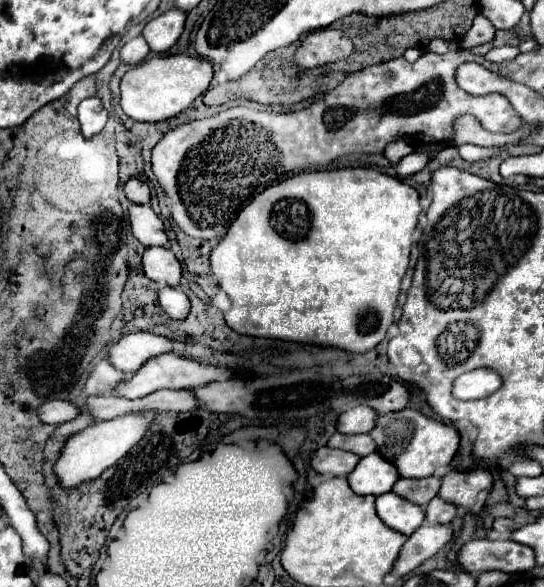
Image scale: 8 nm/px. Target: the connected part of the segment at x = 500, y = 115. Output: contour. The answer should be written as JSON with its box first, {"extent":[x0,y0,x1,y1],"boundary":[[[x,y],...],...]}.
{"extent":[152,50,522,238],"boundary":[[[456,50],[448,54],[424,52],[416,62],[394,58],[376,66],[368,66],[360,72],[348,74],[342,84],[330,90],[322,100],[314,100],[310,106],[296,112],[270,112],[254,110],[248,106],[232,106],[210,118],[194,120],[168,130],[152,150],[152,170],[162,184],[164,192],[172,198],[172,220],[176,226],[192,238],[222,238],[240,212],[240,208],[264,188],[288,178],[286,172],[310,170],[326,166],[328,162],[344,154],[378,154],[388,142],[398,138],[410,144],[410,136],[416,142],[450,142],[454,136],[454,122],[462,114],[474,116],[488,132],[514,132],[522,126],[522,118],[504,96],[470,96],[456,84],[456,68],[464,62],[478,62],[492,70],[496,65],[484,56],[476,56],[470,50]]]}

